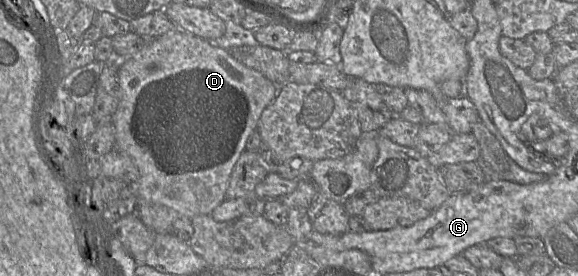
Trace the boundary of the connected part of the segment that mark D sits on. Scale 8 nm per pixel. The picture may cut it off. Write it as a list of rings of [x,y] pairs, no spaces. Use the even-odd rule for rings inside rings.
[[[174,28],[173,30],[154,38],[139,52],[118,61],[119,104],[112,115],[115,127],[115,149],[129,156],[139,171],[136,183],[138,198],[146,202],[161,204],[174,209],[179,215],[193,218],[196,215],[210,215],[211,212],[226,199],[226,191],[232,170],[242,152],[246,149],[246,141],[257,129],[263,110],[276,98],[278,87],[261,72],[247,67],[231,56],[212,41]]]

